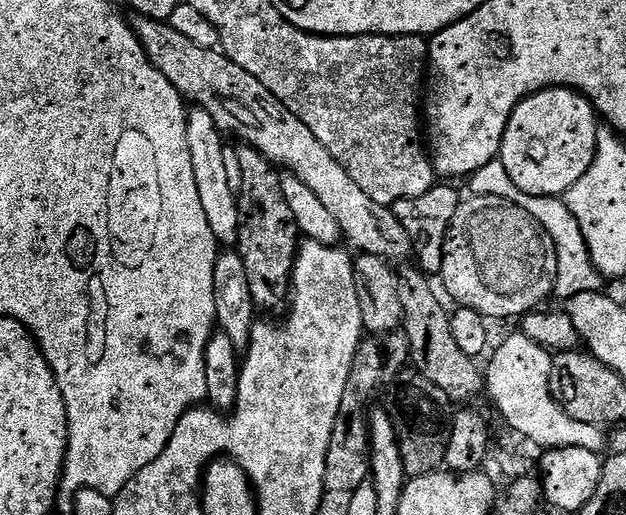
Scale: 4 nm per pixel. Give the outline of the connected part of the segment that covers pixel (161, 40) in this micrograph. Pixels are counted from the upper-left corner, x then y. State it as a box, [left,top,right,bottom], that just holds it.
[134,17,412,261]

